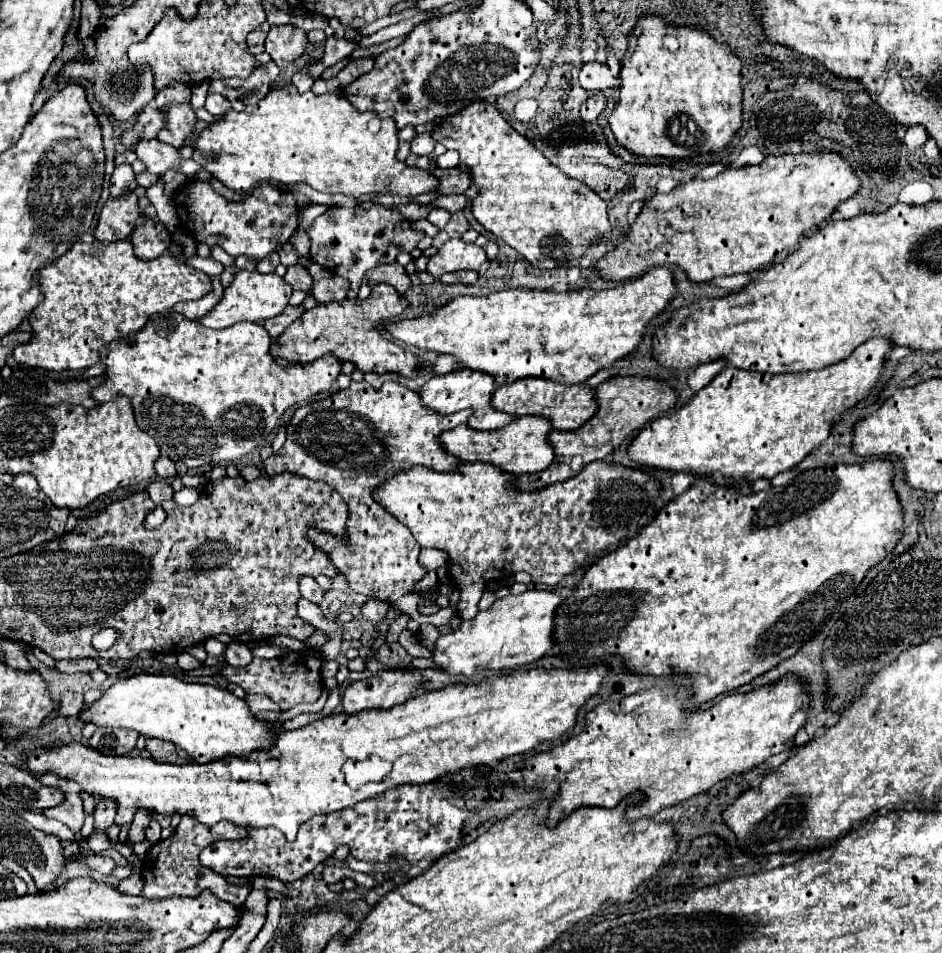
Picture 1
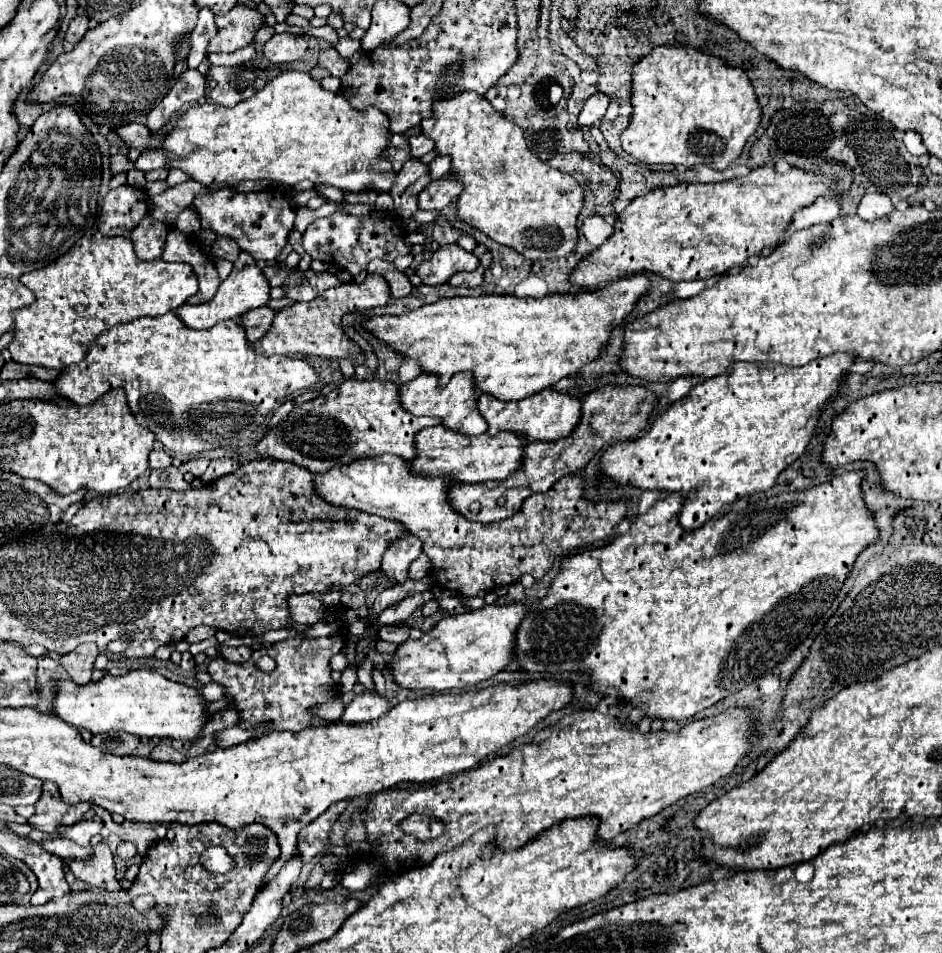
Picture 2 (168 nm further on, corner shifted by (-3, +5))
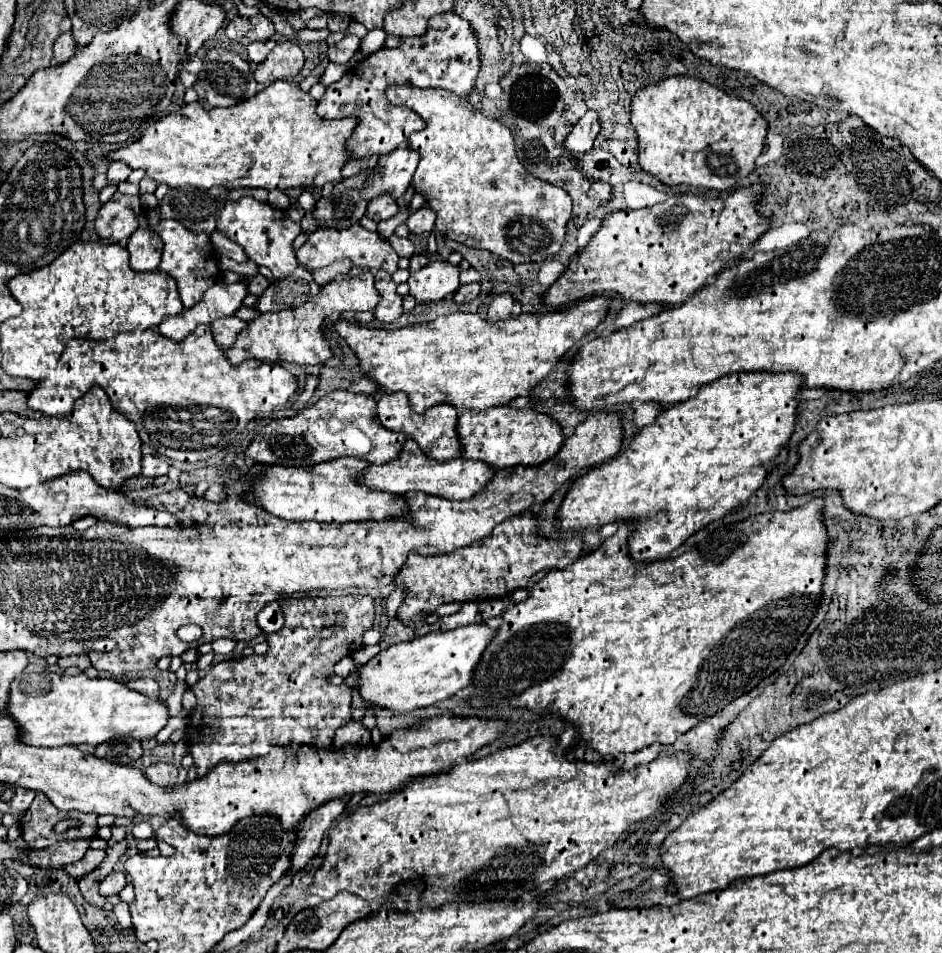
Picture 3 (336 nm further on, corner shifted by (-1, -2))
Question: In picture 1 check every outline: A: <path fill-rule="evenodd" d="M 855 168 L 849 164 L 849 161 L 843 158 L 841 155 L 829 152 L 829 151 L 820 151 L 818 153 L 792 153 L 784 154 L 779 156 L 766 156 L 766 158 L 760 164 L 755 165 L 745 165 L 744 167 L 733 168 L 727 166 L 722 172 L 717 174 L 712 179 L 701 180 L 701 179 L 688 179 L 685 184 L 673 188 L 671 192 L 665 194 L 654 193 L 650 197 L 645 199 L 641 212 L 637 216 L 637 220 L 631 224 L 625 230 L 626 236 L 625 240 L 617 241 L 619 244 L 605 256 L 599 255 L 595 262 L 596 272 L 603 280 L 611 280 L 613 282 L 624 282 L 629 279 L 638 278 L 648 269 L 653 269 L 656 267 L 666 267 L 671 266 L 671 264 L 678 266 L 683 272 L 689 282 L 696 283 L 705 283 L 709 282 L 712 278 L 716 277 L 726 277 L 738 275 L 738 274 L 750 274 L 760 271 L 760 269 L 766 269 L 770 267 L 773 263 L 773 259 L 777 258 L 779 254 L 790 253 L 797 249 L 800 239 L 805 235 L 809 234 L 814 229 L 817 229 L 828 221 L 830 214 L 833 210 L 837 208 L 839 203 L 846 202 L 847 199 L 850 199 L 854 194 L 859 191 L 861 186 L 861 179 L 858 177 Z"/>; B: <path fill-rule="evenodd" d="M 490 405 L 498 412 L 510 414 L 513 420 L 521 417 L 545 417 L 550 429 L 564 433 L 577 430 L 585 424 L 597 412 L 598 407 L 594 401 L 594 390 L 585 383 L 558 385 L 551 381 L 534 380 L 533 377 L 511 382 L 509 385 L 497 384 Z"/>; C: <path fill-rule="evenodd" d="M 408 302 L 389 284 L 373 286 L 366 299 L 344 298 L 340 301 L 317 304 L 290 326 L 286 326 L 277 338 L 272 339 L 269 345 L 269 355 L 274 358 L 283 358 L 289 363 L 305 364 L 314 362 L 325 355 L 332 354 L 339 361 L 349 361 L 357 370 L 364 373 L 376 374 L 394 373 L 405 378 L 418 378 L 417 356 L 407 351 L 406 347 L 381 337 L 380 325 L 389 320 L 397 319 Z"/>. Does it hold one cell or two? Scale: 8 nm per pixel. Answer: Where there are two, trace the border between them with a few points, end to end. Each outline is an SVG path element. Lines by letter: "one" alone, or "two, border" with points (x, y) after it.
A: one
B: one
C: one

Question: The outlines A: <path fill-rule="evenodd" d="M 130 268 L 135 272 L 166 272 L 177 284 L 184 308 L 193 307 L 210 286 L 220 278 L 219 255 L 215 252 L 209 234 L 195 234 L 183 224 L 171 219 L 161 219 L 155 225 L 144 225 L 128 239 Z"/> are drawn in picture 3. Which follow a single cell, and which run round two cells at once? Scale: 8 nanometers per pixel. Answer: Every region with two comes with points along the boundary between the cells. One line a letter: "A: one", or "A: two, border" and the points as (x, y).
A: two, border (148, 226), (163, 243), (157, 267), (158, 270)

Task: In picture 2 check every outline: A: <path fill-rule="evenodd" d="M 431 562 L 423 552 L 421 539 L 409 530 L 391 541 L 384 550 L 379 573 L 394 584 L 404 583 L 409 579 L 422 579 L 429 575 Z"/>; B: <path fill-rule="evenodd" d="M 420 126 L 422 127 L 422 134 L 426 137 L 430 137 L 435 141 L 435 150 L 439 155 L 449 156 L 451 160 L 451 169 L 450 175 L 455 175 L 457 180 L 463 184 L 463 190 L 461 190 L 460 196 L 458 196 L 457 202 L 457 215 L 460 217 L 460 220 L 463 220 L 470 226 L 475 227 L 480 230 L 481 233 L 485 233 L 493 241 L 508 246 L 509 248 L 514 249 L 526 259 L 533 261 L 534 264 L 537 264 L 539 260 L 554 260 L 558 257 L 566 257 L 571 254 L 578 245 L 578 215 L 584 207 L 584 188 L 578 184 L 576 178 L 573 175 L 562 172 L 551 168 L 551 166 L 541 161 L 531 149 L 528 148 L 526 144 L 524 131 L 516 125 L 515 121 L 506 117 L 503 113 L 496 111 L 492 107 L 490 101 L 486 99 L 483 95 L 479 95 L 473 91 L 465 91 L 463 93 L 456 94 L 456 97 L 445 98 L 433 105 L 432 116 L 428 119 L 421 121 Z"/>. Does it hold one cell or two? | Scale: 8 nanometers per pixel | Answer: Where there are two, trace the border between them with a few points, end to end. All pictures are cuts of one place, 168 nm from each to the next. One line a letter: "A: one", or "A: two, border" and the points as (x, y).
A: two, border (423, 552), (410, 564), (408, 568), (409, 577)
B: one

